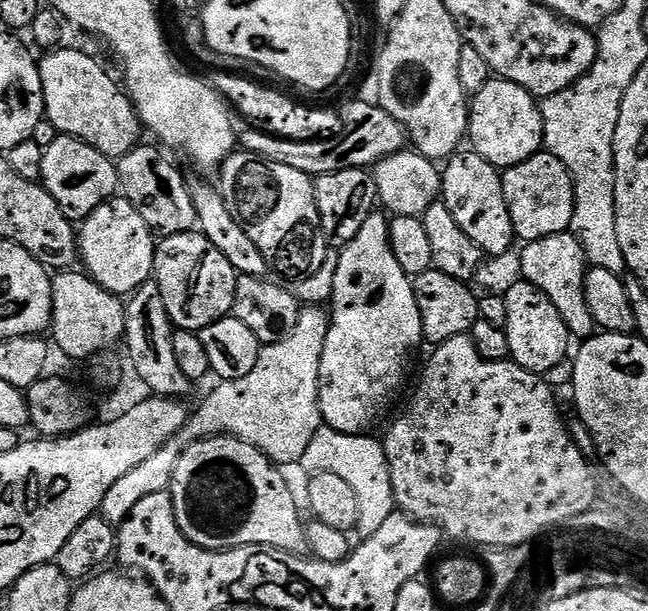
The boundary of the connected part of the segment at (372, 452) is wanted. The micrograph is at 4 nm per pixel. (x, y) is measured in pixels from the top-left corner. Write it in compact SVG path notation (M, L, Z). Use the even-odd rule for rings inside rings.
M321 426L314 434L310 446L306 446L306 454L302 454L299 467L305 468L308 474L329 472L338 474L354 490L358 497L358 522L356 528L361 532L361 537L367 538L378 534L382 522L390 518L397 511L394 498L394 486L390 478L388 455L383 443L375 440L372 434L354 435L339 433L327 426Z

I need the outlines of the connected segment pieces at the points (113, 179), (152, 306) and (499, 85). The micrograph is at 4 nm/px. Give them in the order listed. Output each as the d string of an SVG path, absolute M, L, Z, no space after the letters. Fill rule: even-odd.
M63 134L57 135L55 142L44 150L40 180L54 202L58 202L62 214L66 214L66 218L73 222L82 222L90 214L94 214L98 206L117 195L120 187L113 161L94 150L94 146Z
M154 280L148 281L131 295L125 307L125 345L128 344L130 366L138 370L139 377L150 386L152 395L167 396L169 398L188 398L194 388L193 381L182 374L182 370L175 361L174 329L166 313L166 304L162 299L162 292Z
M489 80L486 86L482 86L482 90L478 90L476 96L471 97L467 139L470 141L471 151L486 158L486 162L493 164L497 170L513 168L526 162L526 158L544 148L544 123L537 97L531 96L526 90L522 90L522 86L509 80Z

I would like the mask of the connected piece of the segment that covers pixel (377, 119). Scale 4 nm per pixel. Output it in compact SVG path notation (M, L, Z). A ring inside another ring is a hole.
M356 100L339 109L341 129L326 140L284 140L257 128L239 133L238 144L245 152L257 153L268 160L282 162L313 178L337 173L338 170L368 168L390 154L401 152L407 143L407 133L398 121L379 104Z

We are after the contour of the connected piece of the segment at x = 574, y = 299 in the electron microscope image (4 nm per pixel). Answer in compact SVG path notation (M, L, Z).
M571 231L550 234L550 238L541 240L530 240L523 245L520 252L520 273L523 279L527 280L562 314L562 322L566 322L569 333L577 336L577 341L583 342L589 336L597 335L598 329L594 322L594 314L590 314L590 306L586 306L586 290L584 279L590 267L586 254L578 242L578 238L572 235Z

